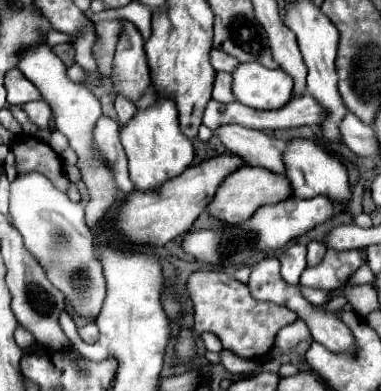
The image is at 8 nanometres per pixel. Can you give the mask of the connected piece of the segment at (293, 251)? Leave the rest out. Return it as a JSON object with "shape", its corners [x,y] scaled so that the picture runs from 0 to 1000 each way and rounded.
{"shape":[[[790,621],[753,627],[748,642],[732,652],[732,668],[738,668],[738,708],[753,724],[764,724],[764,729],[780,729],[785,724],[785,703],[806,683],[801,652],[806,652],[806,632],[790,627]]]}

